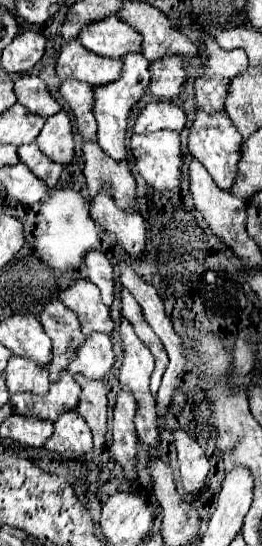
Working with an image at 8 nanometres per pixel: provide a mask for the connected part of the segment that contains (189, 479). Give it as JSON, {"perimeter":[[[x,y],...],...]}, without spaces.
{"perimeter":[[[175,430],[173,438],[181,466],[181,488],[185,490],[185,494],[199,498],[203,488],[207,488],[207,478],[211,470],[205,450],[183,430]]]}

